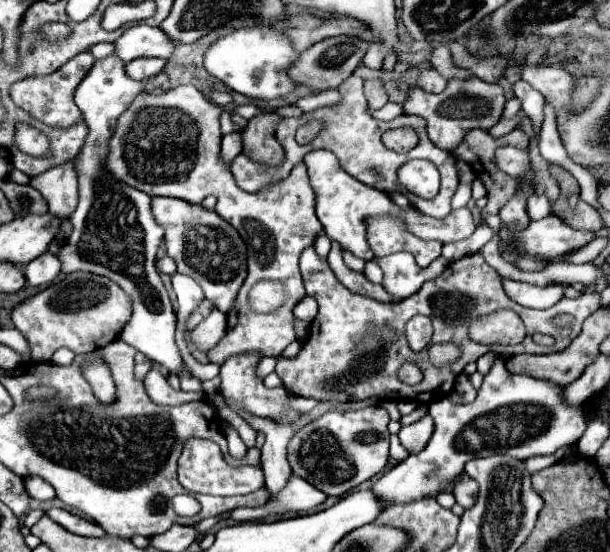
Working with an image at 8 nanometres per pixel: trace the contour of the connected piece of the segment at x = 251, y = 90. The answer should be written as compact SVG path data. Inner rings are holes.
M256 26L234 30L232 34L212 44L204 56L204 66L216 80L224 82L234 92L258 100L272 100L278 96L286 96L288 92L298 88L298 84L292 82L286 74L288 66L296 58L298 54L284 34L274 32L272 26Z

